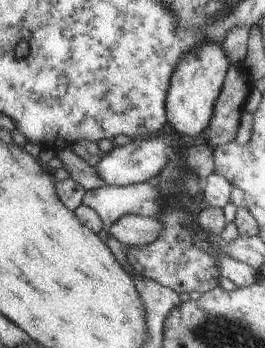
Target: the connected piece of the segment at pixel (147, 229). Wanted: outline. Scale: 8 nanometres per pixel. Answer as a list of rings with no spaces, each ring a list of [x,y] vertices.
[[[125,214],[110,225],[109,232],[123,247],[130,247],[156,242],[161,230],[154,217]]]

